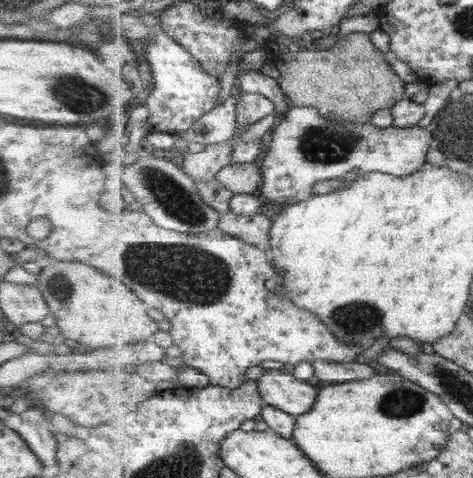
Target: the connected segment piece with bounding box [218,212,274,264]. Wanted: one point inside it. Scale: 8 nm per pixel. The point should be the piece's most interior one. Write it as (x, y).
(255, 229)

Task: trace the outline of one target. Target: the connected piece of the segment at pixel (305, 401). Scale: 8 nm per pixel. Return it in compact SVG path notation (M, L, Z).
M285 368L264 370L256 383L266 404L296 417L308 414L317 404L318 387L299 380L299 377L286 372Z

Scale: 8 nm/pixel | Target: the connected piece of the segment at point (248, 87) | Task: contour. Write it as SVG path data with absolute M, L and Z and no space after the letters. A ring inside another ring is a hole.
M260 69L258 71L243 71L239 76L242 93L257 92L270 98L276 104L276 112L279 116L284 116L292 109L293 104L281 90L277 79L263 74Z

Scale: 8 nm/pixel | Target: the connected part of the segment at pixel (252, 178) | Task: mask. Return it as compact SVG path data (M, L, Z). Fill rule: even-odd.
M253 162L231 164L220 170L216 178L234 194L253 194L263 182L262 168Z

